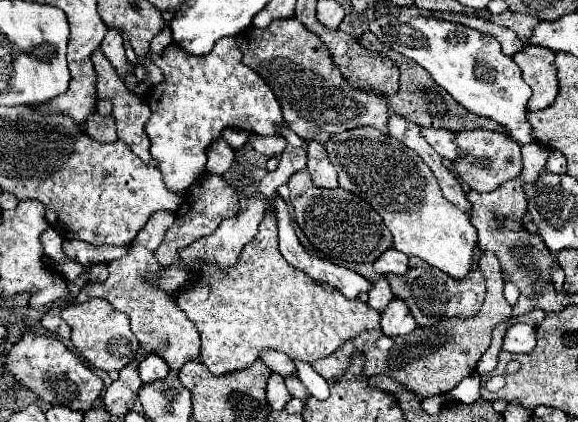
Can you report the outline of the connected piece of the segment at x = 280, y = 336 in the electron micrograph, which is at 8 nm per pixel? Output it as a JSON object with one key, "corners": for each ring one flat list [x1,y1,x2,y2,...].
{"corners":[[267,208,257,238,241,252,239,266,225,272,207,266,203,280,191,290,183,290,175,304,197,326,201,334,199,360,217,376,251,366,267,348,285,352,289,358,315,362,361,332,381,328,377,310,359,298,347,300,327,284,311,282,307,274,281,258,273,208]]}

